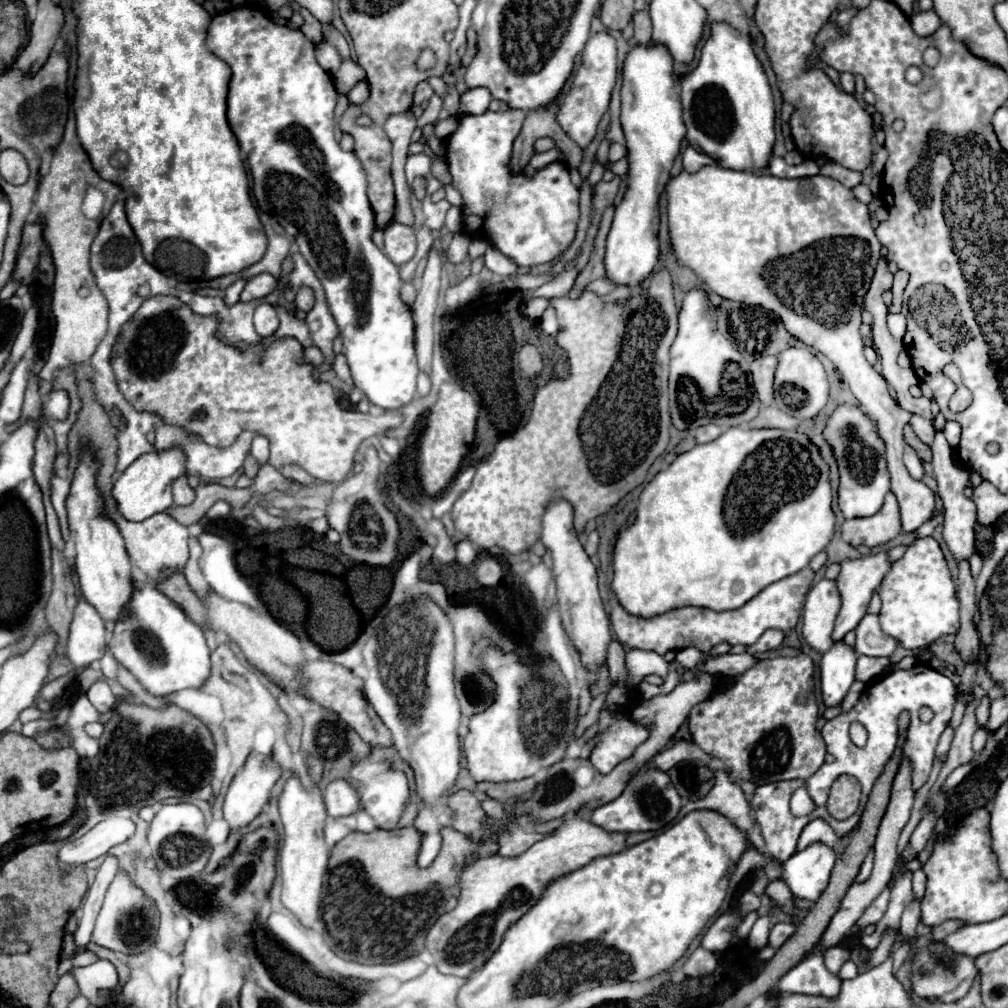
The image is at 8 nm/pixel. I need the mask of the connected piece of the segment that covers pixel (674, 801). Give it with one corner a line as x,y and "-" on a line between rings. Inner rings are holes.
642,768
626,786
624,794
620,794
616,800
604,804
602,808
596,808
590,816
590,822
602,826
608,832
646,832
646,830
660,830
666,824
670,824
678,810
682,806
682,800
676,792
676,788
670,784
670,778
666,772
660,770
646,770

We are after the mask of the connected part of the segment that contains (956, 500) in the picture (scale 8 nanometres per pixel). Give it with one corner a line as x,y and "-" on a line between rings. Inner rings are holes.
936,432
936,438
932,442
932,466
936,472
936,480
938,480
938,496
944,502
944,542
950,550
950,554
954,556
954,560
960,564
962,560
970,560
970,556
974,554
974,524
976,524
976,506
972,504
972,500
968,500
962,490
968,486
970,482
970,474
968,470
956,466
952,462
952,448
948,446
946,438
942,432

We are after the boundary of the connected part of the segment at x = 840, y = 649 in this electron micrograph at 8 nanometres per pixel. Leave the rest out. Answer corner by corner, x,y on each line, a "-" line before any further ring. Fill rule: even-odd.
836,642
832,652
826,652
820,662
822,700
826,708
838,706
854,682
854,664
858,654
844,642

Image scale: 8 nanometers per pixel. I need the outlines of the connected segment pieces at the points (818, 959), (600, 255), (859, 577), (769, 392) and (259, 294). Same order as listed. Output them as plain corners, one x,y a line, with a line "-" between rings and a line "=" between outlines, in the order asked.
818,944
798,966
794,966
774,988
776,992
798,992
812,996
836,998
840,994
842,980
828,972
824,966
822,946
=
610,206
610,208
602,214
602,224
600,224
600,230
598,230
598,234
596,234
596,242
594,242
594,250
592,250
590,262
588,262
586,268
580,272
580,276
576,278
576,282
574,282
574,286
572,286
570,294
568,294
570,298
578,298
588,282
606,276
606,270
604,270
604,242
606,242
606,234
608,234
608,230
610,230
610,224
612,224
612,216
614,216
614,206
=
882,550
882,552
876,552
876,554
872,552
866,558
862,556
862,558
856,558
856,560
842,560
840,562
840,574
836,578
836,586
838,586
838,592
840,592
840,598
842,598
842,608
840,608
840,614
836,618
836,628
834,628
834,634
832,634
834,640
842,640
846,632
850,632
858,626
858,622
866,614
870,598
874,596
874,592
878,592
884,576
888,574
890,568
892,568
892,562
888,558
888,550
=
760,356
752,362
754,388
762,402
762,406
770,406
774,402
774,372
778,366
776,356
=
260,274
260,276
252,278
250,282
246,282
246,286
244,286
242,294
240,294
240,300
250,302
250,300
256,300
256,298
264,298
274,288
276,288
276,278
268,276
268,274

